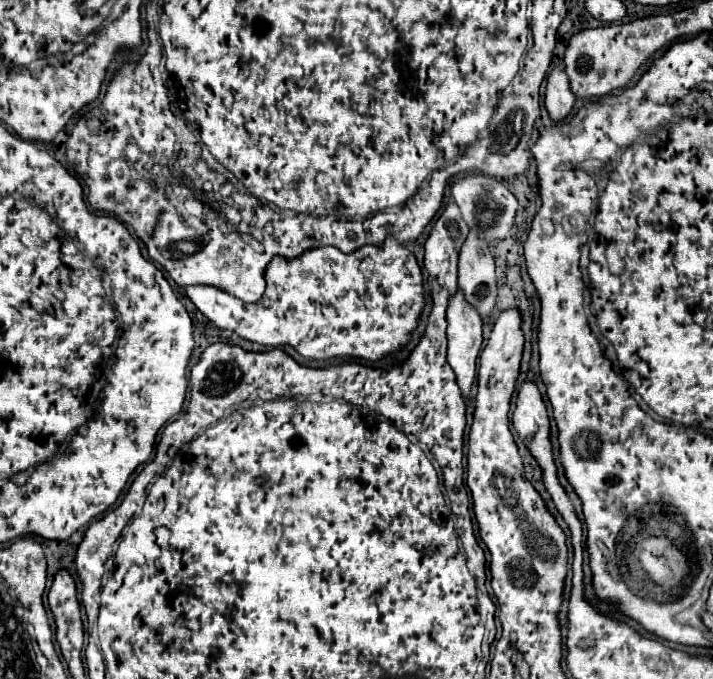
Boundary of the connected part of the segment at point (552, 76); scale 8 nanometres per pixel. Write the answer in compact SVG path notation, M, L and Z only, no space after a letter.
M553 68L547 76L547 88L545 88L545 108L549 112L549 118L555 122L563 122L573 110L573 104L575 96L571 92L565 70Z

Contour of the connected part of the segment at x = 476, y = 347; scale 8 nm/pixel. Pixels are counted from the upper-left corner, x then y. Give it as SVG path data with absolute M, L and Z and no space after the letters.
M459 288L447 306L447 360L457 374L457 382L461 384L463 396L469 394L475 382L477 356L481 352L481 326L483 320L479 312L465 300L463 290Z

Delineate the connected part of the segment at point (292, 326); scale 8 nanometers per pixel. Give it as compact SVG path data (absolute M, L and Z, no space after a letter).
M387 238L379 246L361 246L351 254L345 254L333 246L319 246L305 250L305 254L293 260L275 256L265 268L265 282L267 288L263 298L253 306L245 306L245 302L235 300L235 296L215 286L187 286L185 294L217 328L233 330L249 342L271 348L291 346L307 360L361 358L367 362L377 362L391 356L409 342L425 306L421 268L413 252L393 238Z

